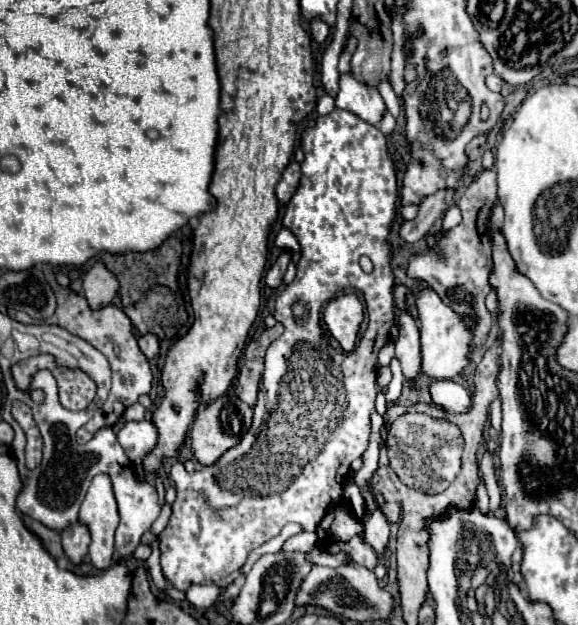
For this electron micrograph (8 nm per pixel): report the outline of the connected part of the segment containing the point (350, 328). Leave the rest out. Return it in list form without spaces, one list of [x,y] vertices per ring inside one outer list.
[[[355,293],[333,299],[325,309],[325,323],[329,333],[341,343],[343,351],[355,347],[359,325],[363,323],[363,305]]]

